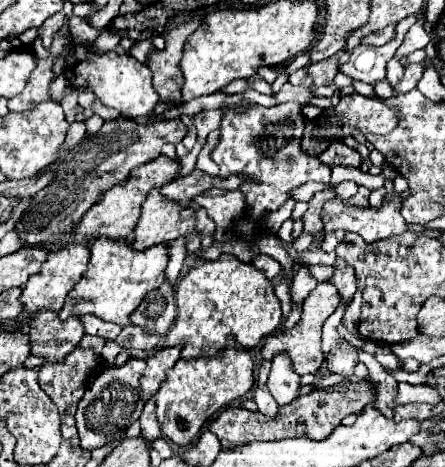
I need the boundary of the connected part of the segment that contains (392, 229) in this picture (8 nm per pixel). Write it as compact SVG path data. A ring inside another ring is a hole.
M396 191L388 193L384 197L384 205L380 209L372 209L372 207L360 209L360 207L346 205L340 197L330 199L328 203L324 203L322 215L320 215L324 219L324 233L336 231L336 229L352 231L352 233L358 233L366 243L372 243L372 241L378 241L378 239L386 239L386 237L394 237L394 235L402 235L406 231L406 221L400 215L400 203L402 203L402 195L396 193Z

